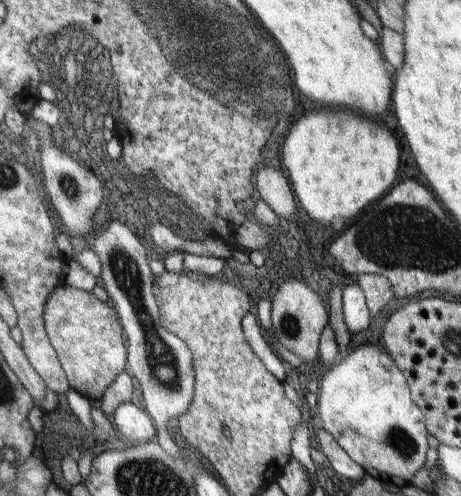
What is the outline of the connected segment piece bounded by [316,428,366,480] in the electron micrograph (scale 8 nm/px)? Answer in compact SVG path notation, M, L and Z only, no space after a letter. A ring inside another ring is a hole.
M324 428L316 438L320 440L322 452L327 456L330 464L338 474L352 480L358 480L358 478L366 475L365 470L350 458L350 455L340 447L338 442L334 441L334 438L328 432L325 432Z

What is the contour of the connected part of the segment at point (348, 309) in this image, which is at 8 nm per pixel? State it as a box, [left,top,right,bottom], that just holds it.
[342,283,370,332]

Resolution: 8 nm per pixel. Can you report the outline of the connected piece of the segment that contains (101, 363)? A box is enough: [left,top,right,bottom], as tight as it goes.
[44,283,127,401]

